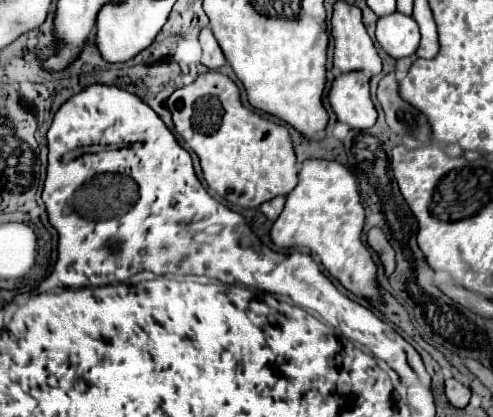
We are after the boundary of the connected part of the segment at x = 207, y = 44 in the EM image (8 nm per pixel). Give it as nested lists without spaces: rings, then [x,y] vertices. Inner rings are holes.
[[[205,28],[199,36],[199,42],[201,42],[201,48],[203,48],[203,54],[201,54],[201,64],[207,66],[209,70],[219,70],[223,64],[225,64],[225,56],[217,44],[217,40],[213,38],[211,30]]]

